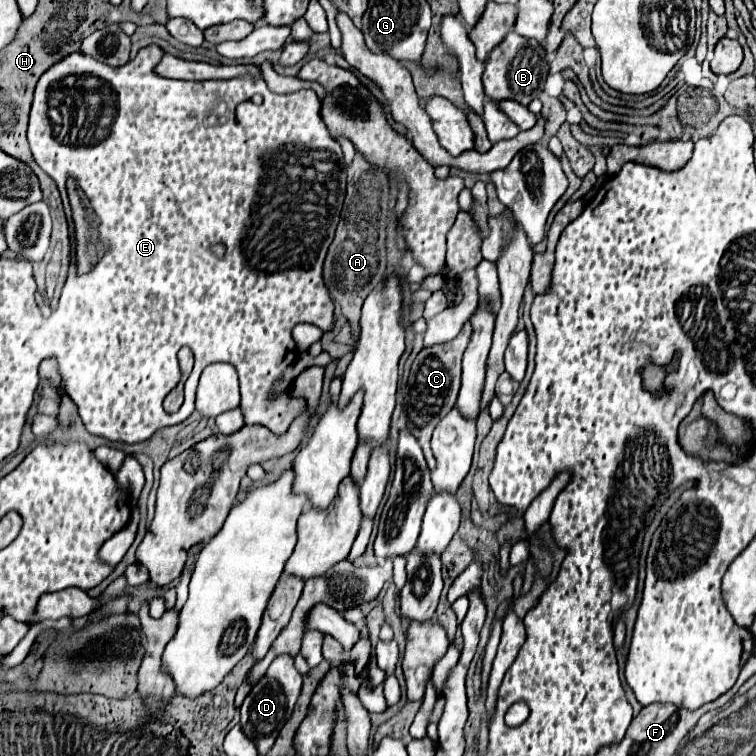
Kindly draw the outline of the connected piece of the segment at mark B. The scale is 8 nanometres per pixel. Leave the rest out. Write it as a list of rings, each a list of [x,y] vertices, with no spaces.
[[[508,32],[504,42],[486,60],[482,82],[484,82],[484,92],[492,102],[514,100],[522,106],[528,106],[544,90],[546,76],[548,76],[548,62],[540,42],[518,36],[516,32]]]

